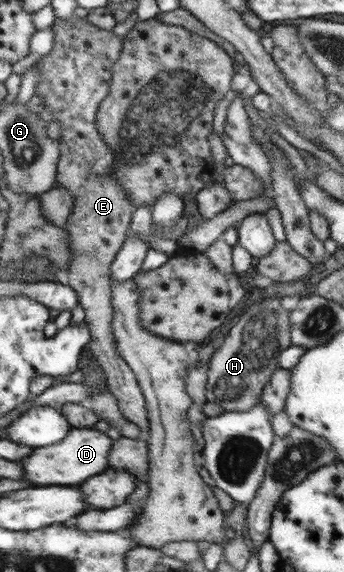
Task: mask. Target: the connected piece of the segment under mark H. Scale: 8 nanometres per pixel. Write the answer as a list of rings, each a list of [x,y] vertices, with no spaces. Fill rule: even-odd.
[[[287,298],[253,302],[251,310],[238,318],[220,348],[212,354],[208,401],[217,402],[226,412],[246,412],[260,400],[266,384],[282,369],[280,355],[293,345],[290,320],[293,303]]]

